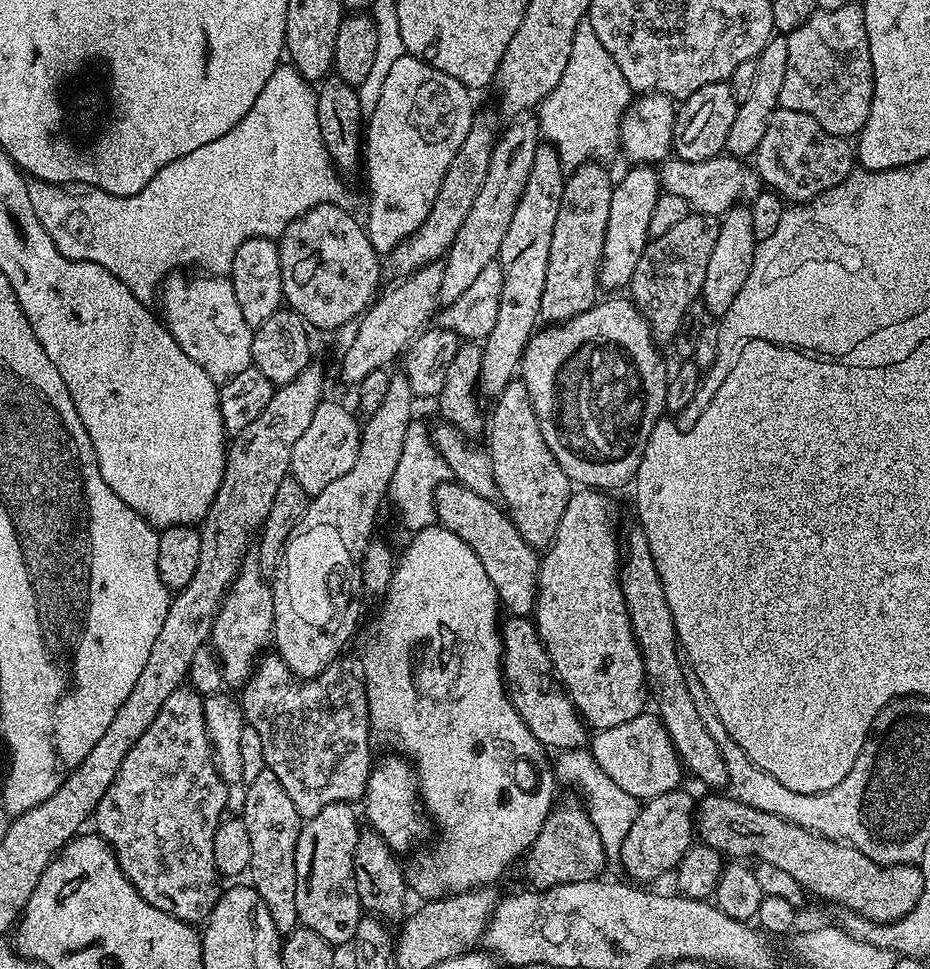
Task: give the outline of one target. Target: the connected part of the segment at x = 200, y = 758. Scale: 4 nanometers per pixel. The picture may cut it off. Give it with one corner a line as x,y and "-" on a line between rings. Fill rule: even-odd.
181,686
178,690
174,690
174,694
170,694
170,698
166,698
166,702
162,702
162,710
158,710
158,718
154,718
154,722
150,722
150,730
146,730
146,734
142,734
142,738
138,738
138,742
134,742
130,754
126,754
126,758
122,758
122,766
118,770
114,782
110,782
106,794
102,794
94,813
95,831
116,853
116,860
126,874
126,878
134,886
134,890
138,890
138,894
143,900
150,902
150,906
154,906
179,920
185,920
193,926
207,921
222,891
222,877
214,866
214,834
218,830
227,809
228,788
215,766
212,743
208,740
206,720
203,717
203,702
204,697
190,686

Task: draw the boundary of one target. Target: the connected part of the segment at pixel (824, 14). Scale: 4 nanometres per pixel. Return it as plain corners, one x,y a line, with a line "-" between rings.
854,2
850,6
821,8
798,30
787,33
786,39
790,54
786,58
780,107
810,114
830,134
855,137
870,114
874,94
870,38
866,38
863,7

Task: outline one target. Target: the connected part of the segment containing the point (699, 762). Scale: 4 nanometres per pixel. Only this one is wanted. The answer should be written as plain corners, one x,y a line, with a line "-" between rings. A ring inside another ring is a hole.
634,528
628,536
626,562
621,563
618,586
623,590
624,607
631,621
633,641
640,648
642,676
646,681
647,695
648,692
652,695
657,708
655,711
663,722
664,729
670,734
683,767
687,771
689,768
708,787
705,789
727,789
728,775
726,762
722,762
722,750
718,750
718,742
714,742
710,730
706,730
706,725
698,714
698,706
694,706
694,698
690,698
690,689
682,675
686,664
682,659
680,641
676,639
673,615
670,614
661,579
658,578
649,542
644,532
638,528

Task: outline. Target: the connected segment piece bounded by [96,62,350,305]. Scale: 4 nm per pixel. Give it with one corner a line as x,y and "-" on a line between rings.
282,62
276,67
274,74
270,74
270,82
262,86
262,94
258,94
254,106
250,106
242,122
238,122
238,126
222,134
222,138
214,138
214,142
206,142
206,146
198,146
198,150
190,150
190,154
182,154
182,158
162,166
162,170
158,170
158,174
154,174
154,178
150,178
150,182
146,182
146,186
138,190
138,194
96,196
96,264
99,260
104,260
106,270
116,268
116,272
120,272
119,280
128,287
130,294
134,294
134,298
138,298
142,303
151,305
157,299
158,289
163,285
165,278
183,269
180,268
183,264
197,264
200,267
197,269
208,274
231,273
234,254
238,246
242,246
242,242
259,236
279,238
286,230
286,226
290,226
290,222
294,222
299,216
319,204
337,204
340,208
348,208
350,204
348,192
340,179
342,179
341,173
332,163
330,154
322,142
322,130
318,130
318,106
313,85
302,79
291,63

